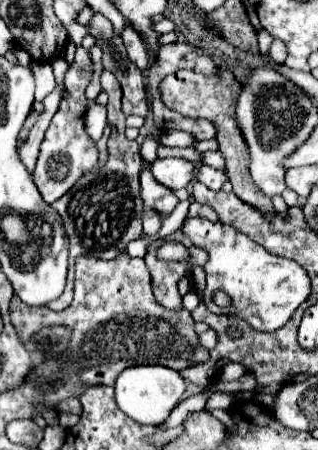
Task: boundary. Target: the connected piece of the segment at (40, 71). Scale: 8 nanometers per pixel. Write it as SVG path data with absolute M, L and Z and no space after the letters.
M33 63L33 75L35 75L35 101L43 101L45 95L49 95L49 91L53 91L55 87L55 77L53 77L53 69L51 63Z

